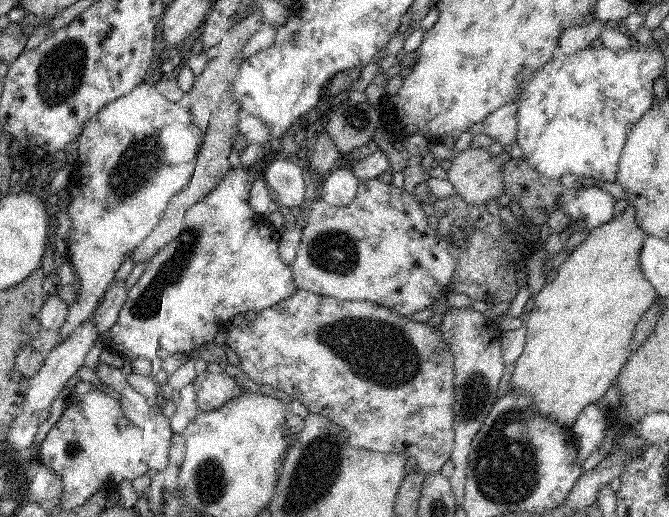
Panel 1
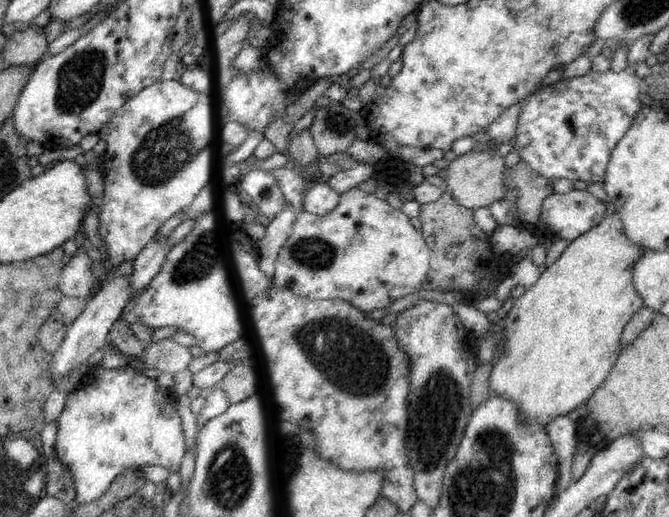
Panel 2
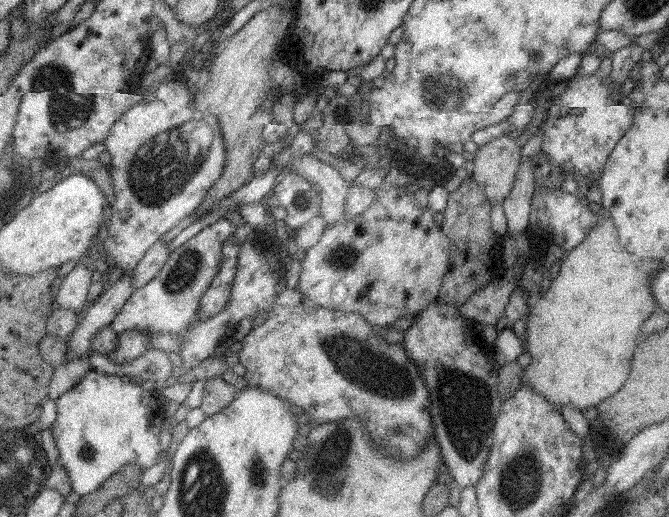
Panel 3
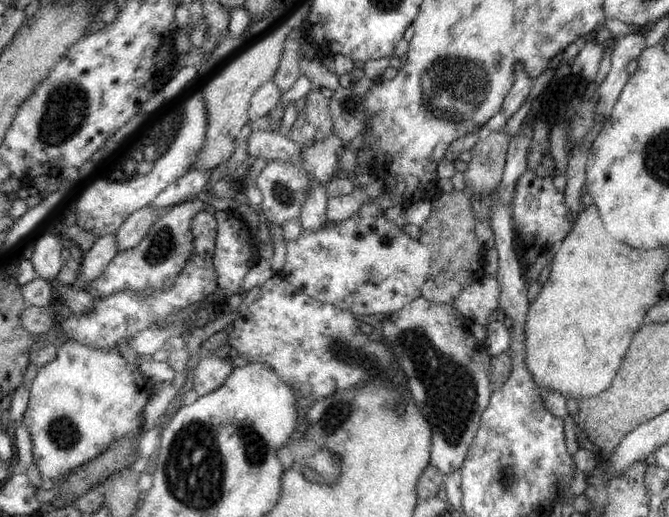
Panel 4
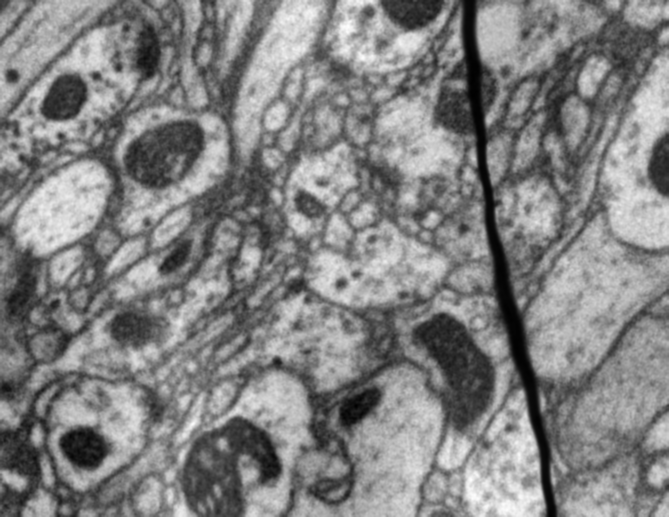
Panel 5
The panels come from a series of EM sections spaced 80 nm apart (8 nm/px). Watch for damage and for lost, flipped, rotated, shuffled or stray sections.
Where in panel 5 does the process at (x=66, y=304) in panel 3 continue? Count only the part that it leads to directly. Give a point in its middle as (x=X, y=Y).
(x=62, y=267)

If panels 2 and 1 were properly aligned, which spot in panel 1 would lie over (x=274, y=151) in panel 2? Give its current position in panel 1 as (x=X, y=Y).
(x=298, y=141)

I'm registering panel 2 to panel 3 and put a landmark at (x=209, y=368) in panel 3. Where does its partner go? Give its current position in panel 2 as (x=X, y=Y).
(x=236, y=352)

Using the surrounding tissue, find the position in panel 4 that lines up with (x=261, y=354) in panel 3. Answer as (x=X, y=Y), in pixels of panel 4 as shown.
(x=251, y=337)

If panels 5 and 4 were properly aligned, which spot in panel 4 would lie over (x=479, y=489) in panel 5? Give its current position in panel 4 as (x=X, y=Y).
(x=477, y=484)

